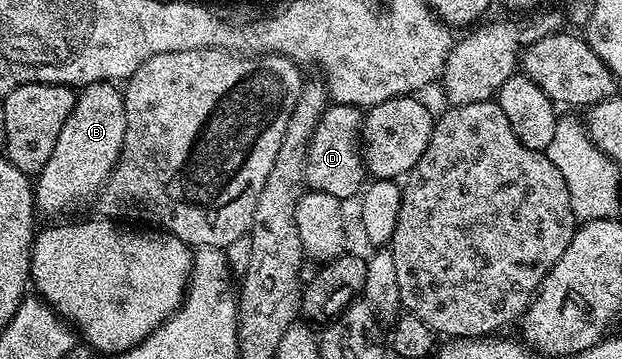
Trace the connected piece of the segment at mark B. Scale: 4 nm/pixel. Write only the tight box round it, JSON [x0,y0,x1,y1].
[33,82,125,217]

